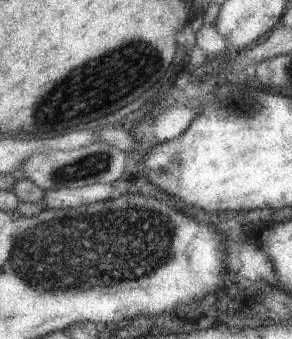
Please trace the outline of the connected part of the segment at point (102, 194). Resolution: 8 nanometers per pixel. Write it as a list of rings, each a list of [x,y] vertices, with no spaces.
[[[91,184],[80,188],[66,188],[64,191],[53,191],[46,193],[44,200],[46,210],[61,208],[76,208],[80,205],[108,200],[113,197],[114,185]]]

